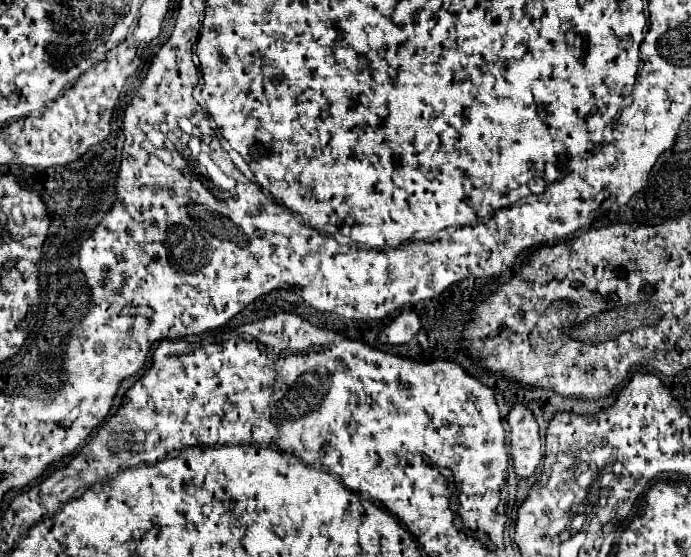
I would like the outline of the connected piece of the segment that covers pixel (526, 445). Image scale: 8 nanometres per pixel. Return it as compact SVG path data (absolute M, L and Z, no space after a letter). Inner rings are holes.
M515 403L511 407L507 421L511 427L511 455L513 455L515 473L523 479L531 477L543 459L539 425L531 409L523 403Z

